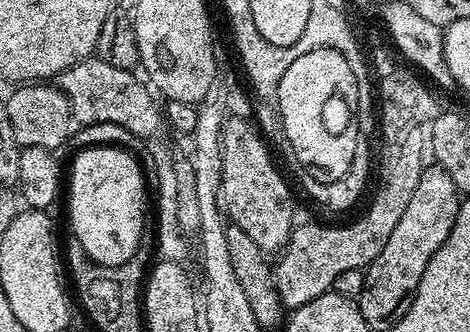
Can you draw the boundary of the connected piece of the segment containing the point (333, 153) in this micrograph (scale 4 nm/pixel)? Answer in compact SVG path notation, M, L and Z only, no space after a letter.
M313 48L312 51L293 60L289 68L285 68L285 76L281 76L279 81L279 96L277 107L279 106L279 118L283 121L283 134L287 137L287 142L291 145L291 154L304 166L306 173L317 182L331 182L341 180L349 172L352 159L357 152L357 134L327 134L329 126L325 122L325 106L327 98L331 94L357 94L357 80L349 80L353 74L347 74L347 80L331 80L333 74L339 76L339 72L353 72L349 68L349 60L341 56L333 48Z

